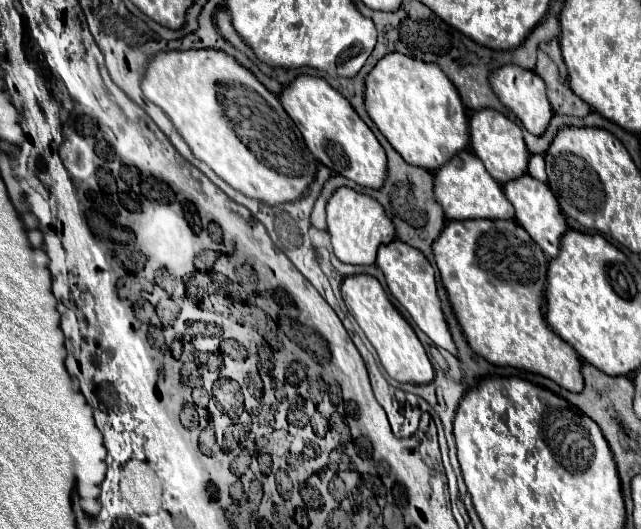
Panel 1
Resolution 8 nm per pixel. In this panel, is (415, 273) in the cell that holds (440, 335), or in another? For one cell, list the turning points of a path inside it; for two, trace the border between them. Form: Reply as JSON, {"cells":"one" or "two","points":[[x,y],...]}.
{"cells":"one","points":[[428,306]]}

